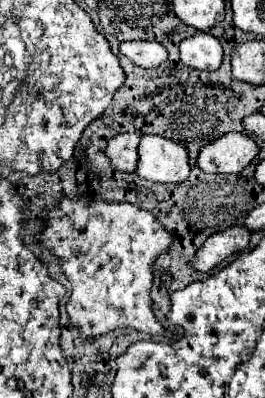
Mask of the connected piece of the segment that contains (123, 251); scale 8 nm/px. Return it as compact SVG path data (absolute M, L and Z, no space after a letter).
M62 200L60 206L48 214L46 224L38 240L62 258L62 270L72 284L72 298L66 310L70 322L82 336L94 338L116 328L136 328L144 334L168 336L168 332L156 324L150 286L152 262L170 248L172 236L152 212L128 202Z

